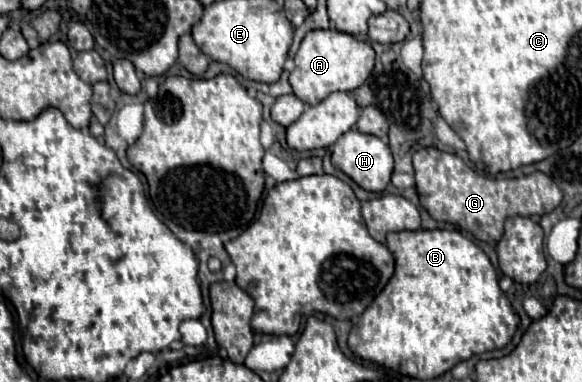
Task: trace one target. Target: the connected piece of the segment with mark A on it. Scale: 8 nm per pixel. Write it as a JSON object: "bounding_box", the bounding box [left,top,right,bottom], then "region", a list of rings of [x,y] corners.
{"bounding_box":[290,29,374,105],"region":[[[336,29],[310,31],[300,43],[294,63],[296,67],[290,73],[294,95],[306,105],[316,105],[334,91],[354,91],[360,87],[374,67],[374,49],[354,35],[340,33]]]}

